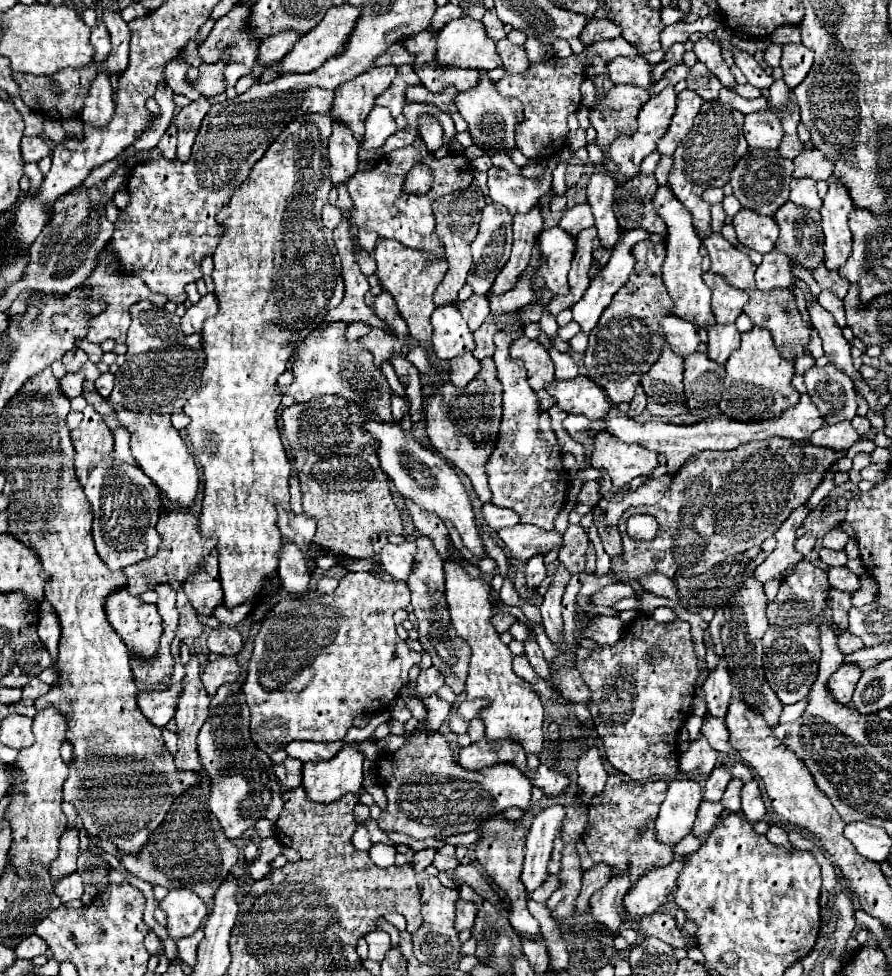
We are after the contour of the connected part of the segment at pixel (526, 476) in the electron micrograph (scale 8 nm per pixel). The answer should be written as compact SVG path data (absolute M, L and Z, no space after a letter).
M500 333L494 337L496 353L494 363L498 371L498 381L502 383L502 423L498 431L498 445L488 459L488 481L492 489L492 503L496 507L508 507L514 513L522 515L522 523L538 525L546 531L554 529L554 517L562 511L568 477L562 469L562 447L552 431L552 419L548 411L540 409L538 397L528 385L526 369L522 361L514 361L508 353L510 343L520 335L516 333Z

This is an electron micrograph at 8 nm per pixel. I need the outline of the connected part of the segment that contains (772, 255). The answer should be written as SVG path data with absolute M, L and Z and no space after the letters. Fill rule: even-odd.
M776 249L764 255L764 261L756 269L756 287L760 291L772 291L772 289L784 289L790 287L795 280L796 286L801 289L805 299L810 300L811 292L807 284L792 275L790 271L790 259ZM806 287L806 289L804 289Z

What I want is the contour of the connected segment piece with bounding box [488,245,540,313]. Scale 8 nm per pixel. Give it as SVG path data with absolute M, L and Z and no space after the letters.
M534 245L532 257L530 257L530 265L522 273L518 283L510 291L506 291L506 295L488 295L492 313L514 311L514 309L520 309L520 307L524 307L524 305L534 301L534 295L532 295L532 269L538 267L538 261L540 261L540 251L538 251L538 245Z

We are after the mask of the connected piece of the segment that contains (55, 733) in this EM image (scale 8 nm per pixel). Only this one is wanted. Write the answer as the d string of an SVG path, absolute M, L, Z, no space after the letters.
M46 707L34 717L34 737L36 743L18 753L16 767L20 767L26 775L22 785L10 787L12 801L4 813L4 821L12 827L12 845L8 849L6 869L18 873L18 877L30 877L30 869L34 865L50 867L50 863L58 857L60 835L66 831L66 815L62 811L62 783L68 777L68 765L60 757L60 747L66 739L66 715L56 707Z

